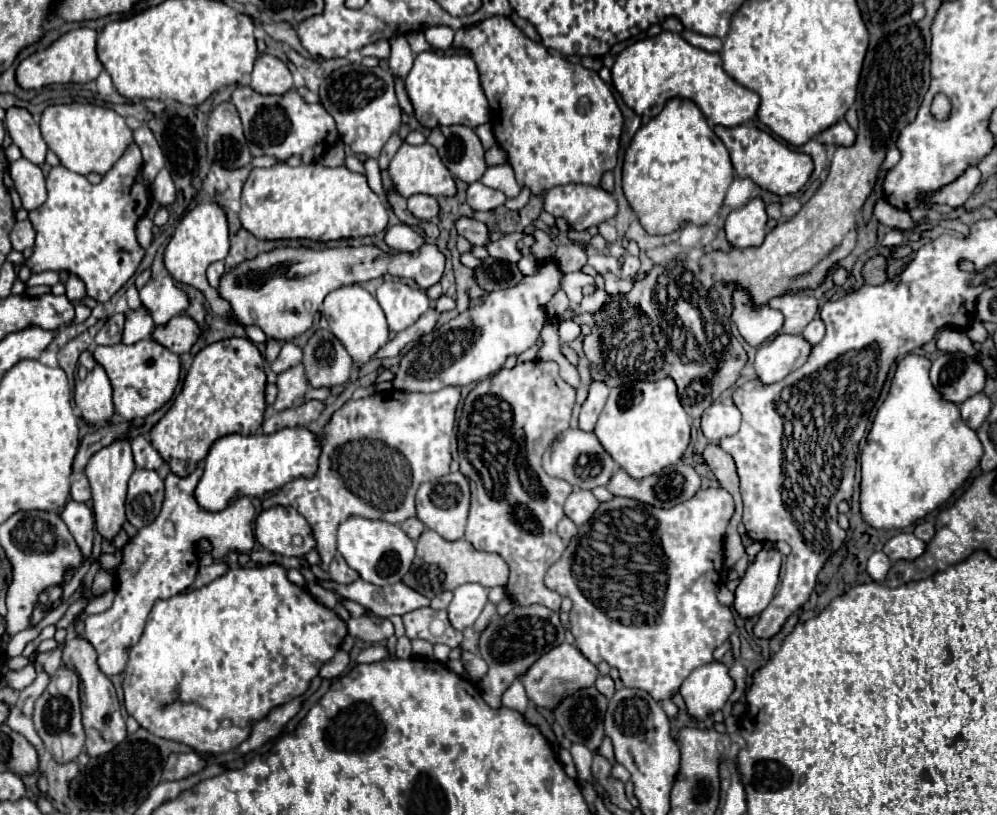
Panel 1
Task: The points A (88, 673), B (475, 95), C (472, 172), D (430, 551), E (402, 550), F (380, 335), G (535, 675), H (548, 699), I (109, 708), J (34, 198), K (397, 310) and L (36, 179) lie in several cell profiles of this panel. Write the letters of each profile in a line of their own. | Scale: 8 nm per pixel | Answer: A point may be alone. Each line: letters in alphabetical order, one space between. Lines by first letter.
A I
B
C
D
E
F
G H
J L
K

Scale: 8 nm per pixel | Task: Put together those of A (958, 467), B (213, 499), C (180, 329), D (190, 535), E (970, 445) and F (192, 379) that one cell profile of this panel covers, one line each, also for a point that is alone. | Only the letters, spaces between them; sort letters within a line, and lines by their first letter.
A E
B
C
D
F

